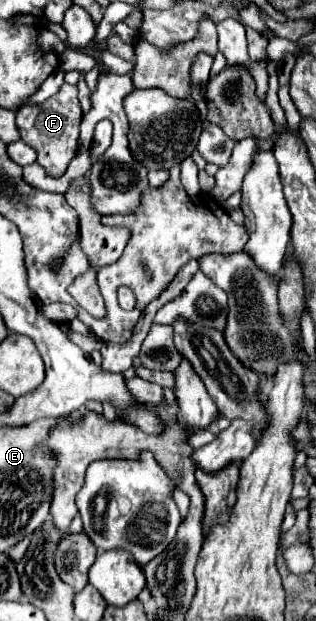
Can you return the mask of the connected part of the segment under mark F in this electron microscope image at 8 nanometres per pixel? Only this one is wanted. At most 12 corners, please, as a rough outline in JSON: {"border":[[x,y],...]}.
{"border":[[77,85],[17,111],[37,163],[61,177],[75,157]]}

